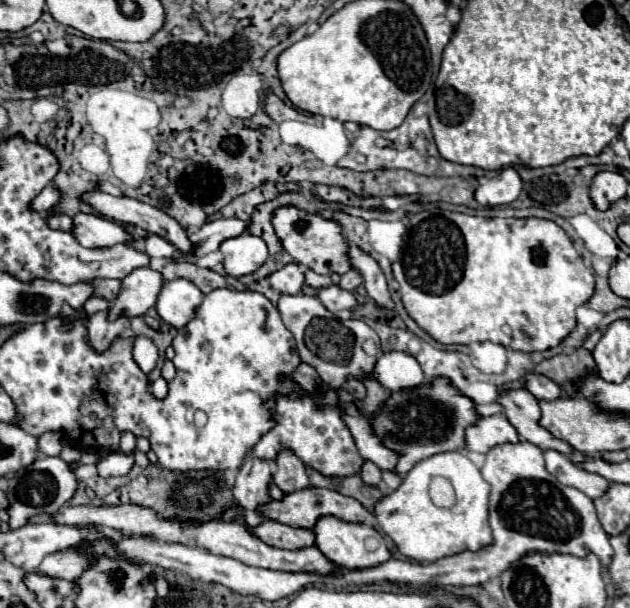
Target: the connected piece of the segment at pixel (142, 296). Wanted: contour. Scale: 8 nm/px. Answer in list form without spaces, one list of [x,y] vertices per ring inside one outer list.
[[[135,268],[129,276],[121,282],[121,292],[111,304],[109,318],[117,318],[117,314],[143,316],[151,306],[155,306],[155,300],[163,288],[163,276],[153,268]]]

